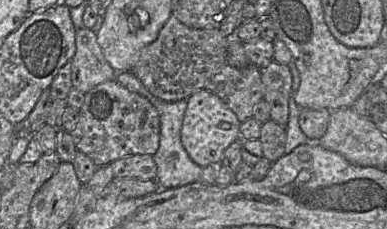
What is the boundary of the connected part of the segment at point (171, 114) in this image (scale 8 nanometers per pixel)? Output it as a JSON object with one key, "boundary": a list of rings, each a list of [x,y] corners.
{"boundary":[[[117,72],[115,80],[131,92],[147,98],[160,117],[159,148],[153,155],[157,166],[156,181],[161,189],[171,189],[201,181],[202,167],[191,160],[181,142],[181,128],[187,108],[187,100],[165,102],[153,96],[132,72]]]}

